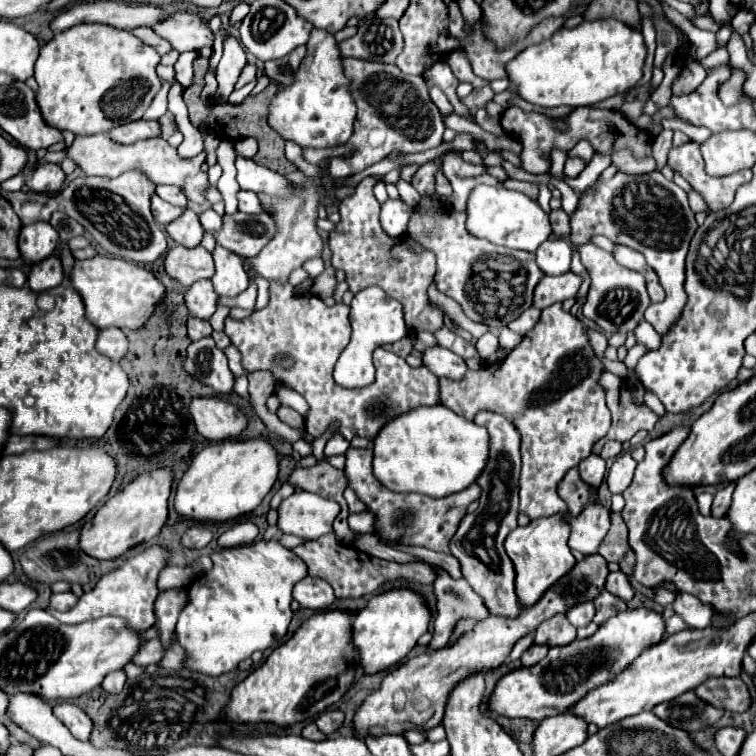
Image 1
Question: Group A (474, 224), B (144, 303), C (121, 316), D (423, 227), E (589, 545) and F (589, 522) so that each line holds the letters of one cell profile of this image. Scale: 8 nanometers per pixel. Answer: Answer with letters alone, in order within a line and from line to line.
A
B C
D
E F

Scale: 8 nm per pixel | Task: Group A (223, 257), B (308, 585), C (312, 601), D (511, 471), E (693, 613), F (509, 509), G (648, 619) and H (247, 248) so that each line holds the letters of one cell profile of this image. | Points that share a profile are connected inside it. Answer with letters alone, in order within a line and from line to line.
A
B C
D F
E
G
H

